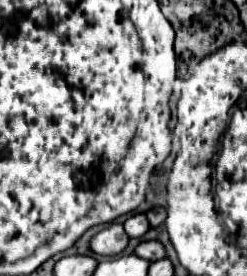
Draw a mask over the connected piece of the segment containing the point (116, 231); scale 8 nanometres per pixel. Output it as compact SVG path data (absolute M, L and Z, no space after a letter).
M113 222L111 226L107 226L105 230L97 232L91 240L89 240L89 248L95 254L103 254L103 256L115 256L119 254L129 242L129 236L125 234L123 226Z

